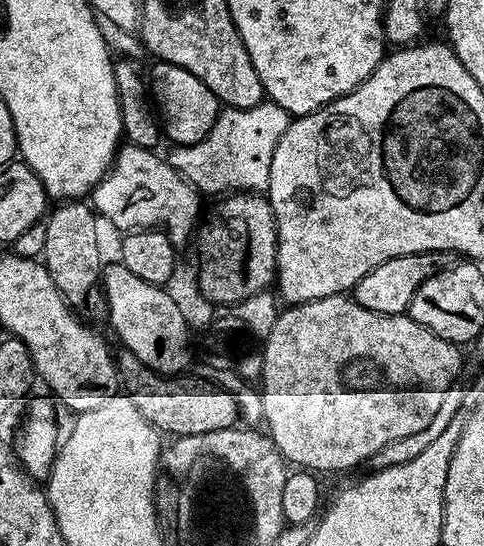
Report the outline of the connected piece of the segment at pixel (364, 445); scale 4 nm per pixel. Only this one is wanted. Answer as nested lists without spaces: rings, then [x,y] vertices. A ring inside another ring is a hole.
[[[350,295],[283,308],[264,343],[260,394],[268,436],[291,466],[318,475],[354,469],[361,461],[369,462],[380,447],[428,427],[436,419],[444,395],[455,384],[454,376],[462,369],[459,346],[440,339],[409,315],[368,311]]]

